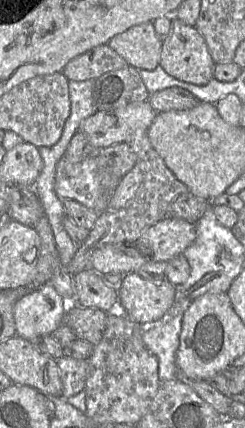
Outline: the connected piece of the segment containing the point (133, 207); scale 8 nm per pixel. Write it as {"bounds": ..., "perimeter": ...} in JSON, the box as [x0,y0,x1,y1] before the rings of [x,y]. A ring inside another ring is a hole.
{"bounds":[66,129,189,275],"perimeter":[[[136,129],[127,144],[137,155],[138,166],[143,172],[142,183],[134,198],[126,206],[116,211],[99,213],[87,239],[77,247],[73,258],[66,266],[72,275],[91,269],[91,258],[96,250],[111,244],[135,243],[146,229],[166,217],[169,205],[177,197],[189,192],[187,186],[166,166],[164,160],[152,147],[148,131]]]}

